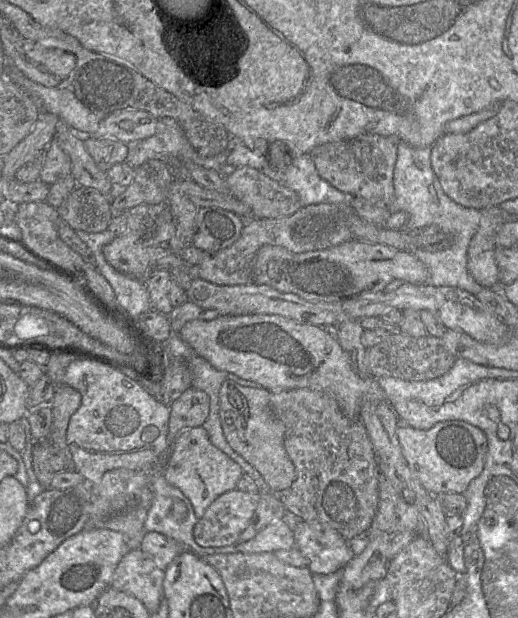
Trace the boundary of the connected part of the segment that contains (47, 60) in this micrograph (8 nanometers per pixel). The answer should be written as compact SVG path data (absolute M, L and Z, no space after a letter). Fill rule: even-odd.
M22 39L22 50L27 57L43 64L49 72L65 81L76 66L76 56L73 53L59 49L48 49L39 43Z

